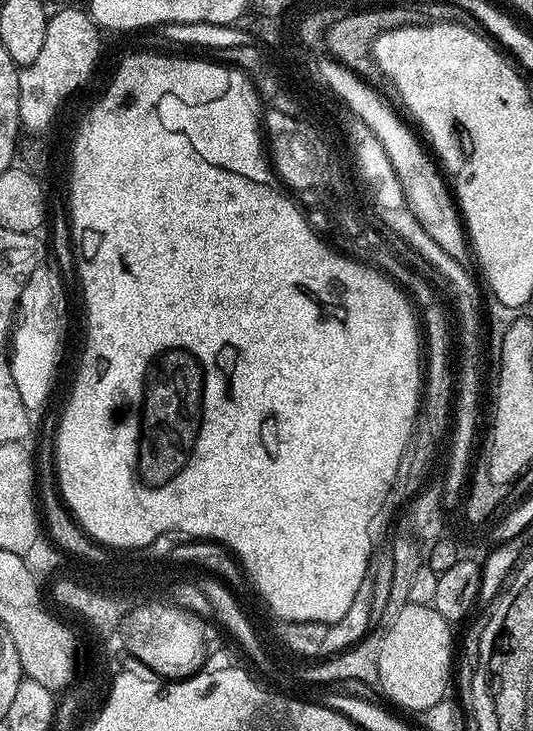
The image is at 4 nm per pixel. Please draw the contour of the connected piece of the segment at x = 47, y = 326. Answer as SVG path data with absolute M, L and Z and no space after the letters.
M41 264L35 268L33 274L30 274L20 295L18 321L12 332L9 359L11 377L18 387L22 404L30 412L36 412L36 409L47 400L60 354L62 320L58 296L62 295L64 290L58 284L57 276L60 276L59 271L50 264L49 266Z

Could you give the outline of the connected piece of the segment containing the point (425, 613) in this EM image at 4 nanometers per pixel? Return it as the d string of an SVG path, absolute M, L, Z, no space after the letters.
M410 604L394 618L394 626L387 628L382 642L382 650L378 658L378 674L380 682L379 691L384 692L400 708L409 708L412 712L423 714L430 706L434 706L440 700L445 699L450 684L450 673L454 668L454 646L452 650L452 628L453 625L431 604Z

